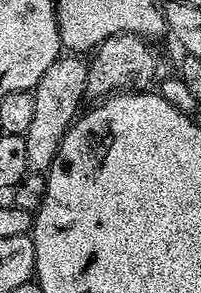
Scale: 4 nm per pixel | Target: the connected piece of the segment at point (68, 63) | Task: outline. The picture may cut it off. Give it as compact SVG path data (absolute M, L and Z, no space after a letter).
M62 54L55 62L51 62L51 66L47 66L43 78L39 78L39 82L31 90L35 98L35 111L31 126L27 126L24 134L27 142L27 166L31 172L45 174L53 165L53 159L59 154L59 146L67 130L79 115L81 100L86 99L88 73L89 65L80 55Z

